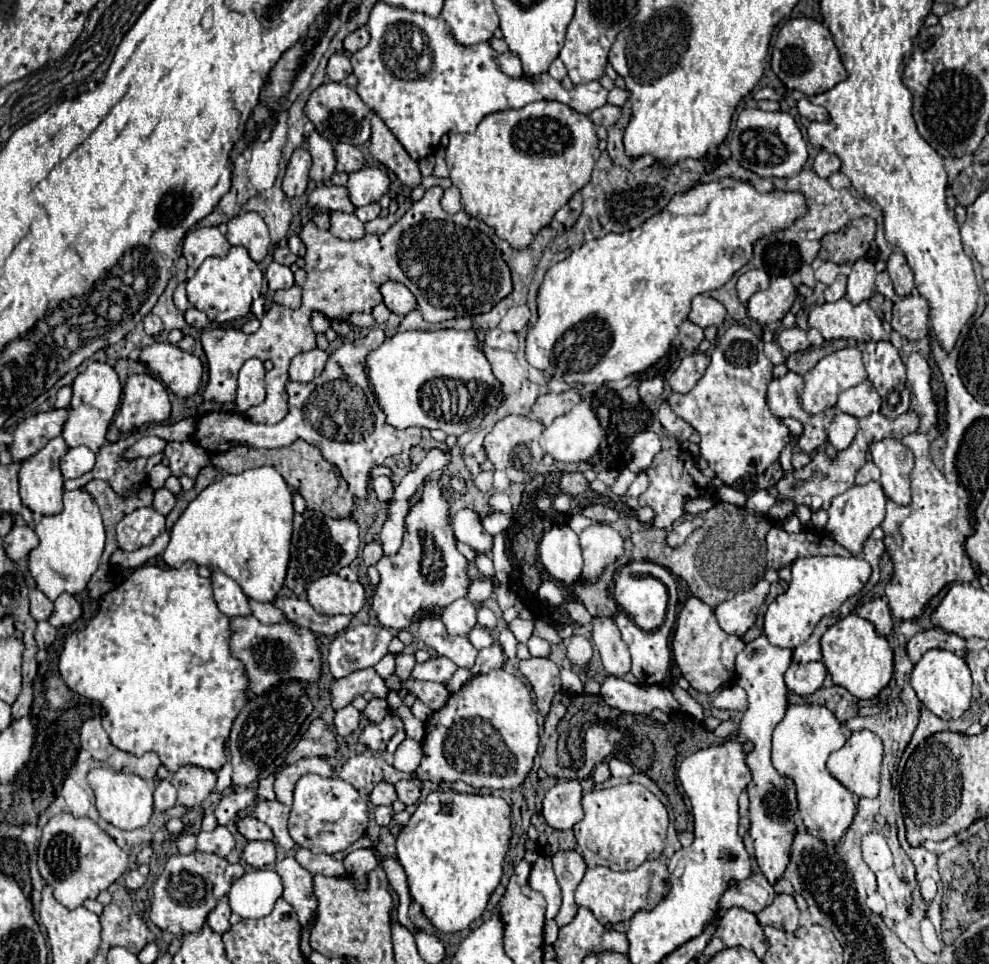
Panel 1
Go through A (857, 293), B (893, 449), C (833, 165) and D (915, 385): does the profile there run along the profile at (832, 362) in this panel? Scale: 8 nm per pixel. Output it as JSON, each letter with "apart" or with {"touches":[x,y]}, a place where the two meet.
{"A":"apart","B":"apart","C":"apart","D":"apart"}

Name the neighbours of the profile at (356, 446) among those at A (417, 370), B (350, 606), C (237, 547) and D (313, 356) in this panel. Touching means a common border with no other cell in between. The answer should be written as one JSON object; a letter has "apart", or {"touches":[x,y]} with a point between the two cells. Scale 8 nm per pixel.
{"A":{"touches":[375,396]},"B":"apart","C":"apart","D":{"touches":[314,377]}}

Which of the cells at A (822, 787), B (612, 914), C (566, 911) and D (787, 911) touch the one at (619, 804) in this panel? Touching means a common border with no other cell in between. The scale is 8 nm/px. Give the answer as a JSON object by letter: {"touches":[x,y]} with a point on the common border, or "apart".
{"A":"apart","B":{"touches":[621,870]},"C":{"touches":[582,857]},"D":"apart"}

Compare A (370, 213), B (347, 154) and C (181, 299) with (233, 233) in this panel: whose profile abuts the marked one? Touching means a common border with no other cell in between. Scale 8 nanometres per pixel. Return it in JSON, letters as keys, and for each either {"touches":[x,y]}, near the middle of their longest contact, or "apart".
{"A":"apart","B":"apart","C":"apart"}

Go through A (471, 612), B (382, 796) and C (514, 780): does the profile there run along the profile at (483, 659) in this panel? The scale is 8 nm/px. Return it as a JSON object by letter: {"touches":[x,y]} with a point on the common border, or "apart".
{"A":"apart","B":"apart","C":{"touches":[488,671]}}

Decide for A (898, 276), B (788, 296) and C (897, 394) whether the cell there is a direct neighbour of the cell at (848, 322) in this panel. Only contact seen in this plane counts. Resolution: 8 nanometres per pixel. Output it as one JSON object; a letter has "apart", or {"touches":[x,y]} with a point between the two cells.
{"A":"apart","B":"apart","C":{"touches":[874,340]}}

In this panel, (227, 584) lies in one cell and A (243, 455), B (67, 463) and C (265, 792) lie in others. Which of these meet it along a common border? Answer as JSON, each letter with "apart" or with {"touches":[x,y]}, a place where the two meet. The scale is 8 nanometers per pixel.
{"A":"apart","B":"apart","C":"apart"}

